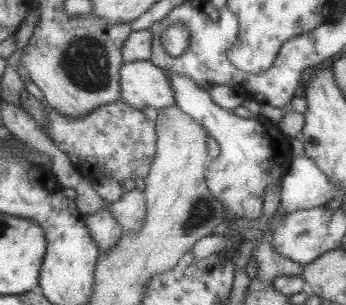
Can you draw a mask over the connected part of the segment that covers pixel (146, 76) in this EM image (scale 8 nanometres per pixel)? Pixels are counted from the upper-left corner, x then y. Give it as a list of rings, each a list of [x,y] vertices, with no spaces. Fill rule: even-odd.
[[[150,60],[122,62],[119,66],[119,98],[140,111],[147,106],[164,109],[175,104],[167,75]]]

